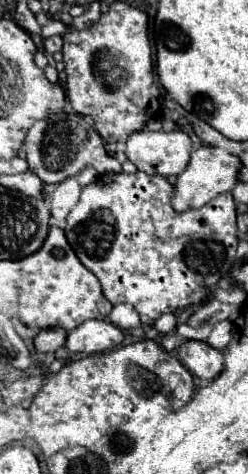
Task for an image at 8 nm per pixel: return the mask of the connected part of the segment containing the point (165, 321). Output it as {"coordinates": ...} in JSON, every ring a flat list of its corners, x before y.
{"coordinates":[[165,313,165,315,161,315,161,317,155,321,155,327,157,327,157,331,163,331,163,333,173,331,173,329,177,327,173,313]]}

